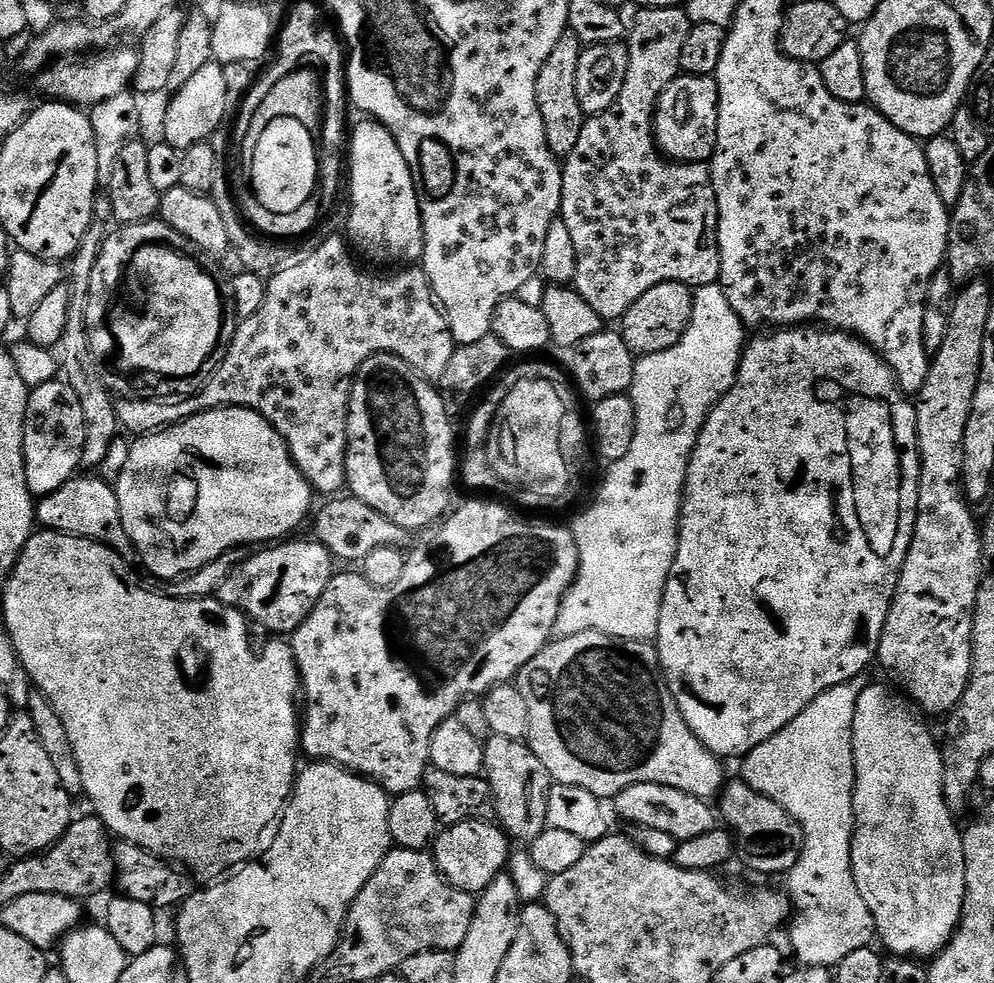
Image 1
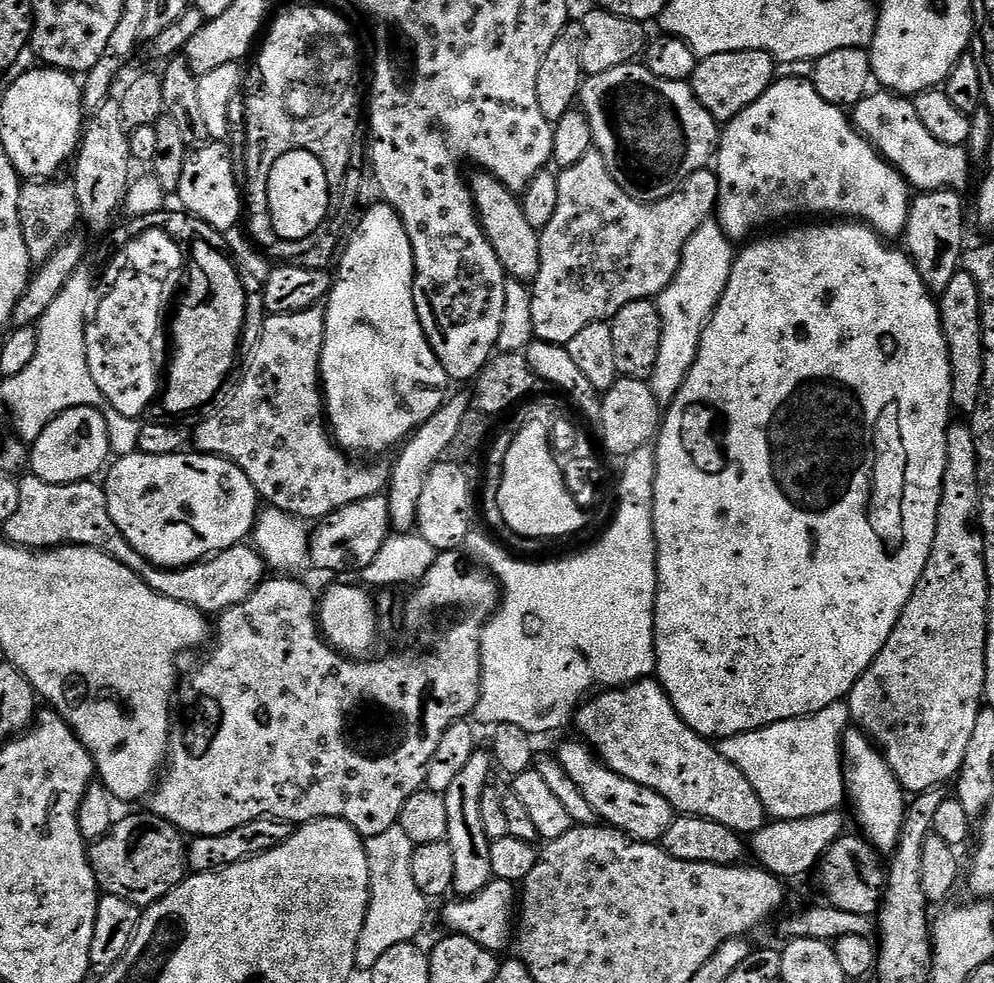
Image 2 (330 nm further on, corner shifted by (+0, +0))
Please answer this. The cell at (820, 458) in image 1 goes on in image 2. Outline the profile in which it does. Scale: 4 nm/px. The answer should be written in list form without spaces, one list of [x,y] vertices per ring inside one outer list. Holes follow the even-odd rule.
[[[828,222],[828,223],[825,223],[825,224],[828,224],[828,225],[826,225],[826,226],[825,226],[825,228],[796,228],[796,229],[794,229],[794,230],[793,230],[793,232],[784,232],[784,233],[782,233],[782,234],[781,234],[781,236],[776,236],[776,237],[774,237],[774,238],[773,238],[773,240],[760,240],[760,241],[758,241],[758,242],[757,242],[757,244],[752,244],[752,243],[749,243],[749,244],[748,244],[748,245],[747,245],[747,246],[744,246],[744,247],[748,247],[748,246],[749,246],[749,248],[744,248],[744,249],[742,249],[742,250],[741,250],[741,252],[740,252],[740,249],[739,249],[739,252],[738,252],[738,255],[737,255],[737,256],[736,256],[736,257],[735,257],[735,259],[733,259],[733,262],[732,262],[732,273],[731,273],[731,274],[730,274],[730,282],[729,282],[729,283],[728,283],[728,285],[727,285],[727,286],[726,286],[726,290],[725,290],[725,291],[724,291],[724,293],[723,293],[723,294],[722,294],[722,298],[721,298],[721,299],[720,299],[720,301],[719,301],[719,302],[718,302],[718,306],[717,306],[717,307],[716,307],[716,309],[714,309],[714,311],[713,311],[713,312],[712,312],[712,317],[710,317],[710,319],[709,319],[709,320],[708,320],[708,325],[706,325],[706,326],[705,326],[705,327],[704,327],[704,333],[703,333],[703,334],[702,334],[702,338],[701,338],[701,339],[700,339],[700,349],[699,349],[699,350],[698,350],[698,354],[697,354],[697,355],[696,355],[696,361],[695,361],[695,362],[694,362],[694,366],[693,366],[693,367],[692,367],[692,369],[691,369],[691,370],[690,370],[690,374],[686,374],[686,382],[682,382],[682,390],[678,390],[678,394],[677,394],[677,395],[676,395],[676,397],[675,397],[675,398],[673,398],[673,399],[672,399],[672,403],[671,403],[671,404],[669,404],[669,405],[667,405],[667,408],[666,408],[666,411],[665,411],[665,412],[664,412],[664,413],[663,413],[663,416],[662,416],[662,423],[661,423],[661,425],[660,425],[660,431],[659,431],[659,433],[658,433],[658,435],[657,435],[657,437],[656,437],[656,439],[655,439],[655,441],[654,441],[654,451],[655,451],[655,453],[656,453],[656,477],[655,477],[655,478],[654,478],[654,502],[653,502],[653,503],[652,503],[652,525],[653,525],[653,526],[654,526],[654,538],[655,538],[655,539],[656,539],[656,613],[655,613],[655,614],[654,614],[654,626],[655,626],[655,627],[656,627],[656,670],[655,670],[655,673],[654,673],[654,676],[655,676],[655,679],[657,679],[657,680],[659,680],[659,682],[660,682],[660,684],[661,684],[661,685],[662,685],[662,686],[663,686],[663,688],[664,688],[664,693],[666,693],[666,695],[668,695],[668,697],[669,697],[669,698],[670,698],[670,702],[671,702],[671,703],[672,703],[672,705],[673,705],[673,706],[674,706],[674,710],[678,710],[678,714],[679,714],[679,715],[680,715],[680,717],[681,717],[681,718],[682,718],[682,719],[684,719],[684,721],[685,721],[685,722],[686,722],[686,726],[690,726],[690,727],[691,727],[691,728],[693,728],[693,729],[694,729],[694,731],[696,731],[696,733],[698,733],[698,734],[699,734],[699,735],[700,735],[700,736],[702,736],[702,737],[704,737],[704,739],[705,739],[705,740],[711,740],[711,741],[713,741],[713,742],[719,742],[719,741],[722,741],[722,740],[725,740],[725,739],[726,739],[726,738],[730,738],[730,737],[731,737],[731,736],[737,736],[737,735],[738,735],[738,734],[746,734],[746,733],[747,733],[747,732],[753,732],[753,731],[754,731],[754,730],[758,730],[758,729],[759,729],[759,728],[765,728],[765,727],[766,727],[766,726],[770,726],[770,725],[771,725],[771,724],[773,724],[773,723],[774,723],[774,722],[782,722],[782,721],[783,721],[783,720],[793,720],[793,719],[794,719],[794,718],[802,718],[802,717],[803,717],[803,716],[813,716],[813,715],[814,715],[814,714],[818,714],[818,710],[826,710],[826,706],[830,706],[830,705],[831,705],[831,704],[839,704],[839,703],[841,703],[841,701],[843,701],[843,700],[844,700],[844,699],[845,699],[845,698],[847,698],[847,696],[848,696],[848,695],[849,695],[849,694],[850,694],[850,690],[851,690],[851,689],[852,689],[852,687],[853,687],[853,686],[855,686],[855,684],[856,684],[856,683],[857,683],[857,682],[858,682],[858,678],[862,678],[862,674],[863,674],[863,673],[864,673],[864,672],[865,672],[865,670],[867,670],[867,669],[868,669],[868,667],[870,667],[870,666],[871,666],[871,665],[872,665],[872,663],[873,663],[873,662],[874,662],[874,658],[878,658],[878,654],[879,654],[879,653],[880,653],[880,651],[881,651],[881,650],[882,650],[882,646],[886,646],[886,642],[887,642],[887,641],[888,641],[888,639],[889,639],[889,638],[890,638],[890,634],[891,634],[891,633],[892,633],[892,631],[893,631],[893,630],[894,630],[894,626],[898,626],[898,618],[902,618],[902,610],[906,610],[906,602],[910,602],[910,598],[911,598],[911,597],[912,597],[912,595],[913,595],[913,594],[914,594],[914,586],[918,586],[918,582],[919,582],[919,581],[920,581],[920,579],[921,579],[921,578],[922,578],[922,570],[926,570],[926,562],[927,562],[927,561],[928,561],[928,559],[929,559],[929,558],[930,558],[930,550],[931,550],[931,549],[932,549],[932,547],[933,547],[933,546],[934,546],[934,534],[935,534],[935,533],[936,533],[936,519],[937,519],[937,518],[938,518],[938,506],[939,506],[939,505],[940,505],[940,491],[941,491],[941,490],[942,490],[942,482],[943,482],[943,481],[944,481],[944,471],[945,471],[945,470],[946,470],[946,434],[947,434],[947,433],[948,433],[948,425],[949,425],[949,423],[950,423],[950,421],[951,421],[951,420],[952,420],[952,419],[953,419],[953,416],[954,416],[954,409],[953,409],[953,407],[952,407],[952,371],[951,371],[951,370],[950,370],[950,358],[949,358],[949,357],[948,357],[948,347],[947,347],[947,346],[946,346],[946,338],[945,338],[945,337],[944,337],[944,331],[943,331],[943,330],[942,330],[942,322],[941,322],[941,321],[940,321],[940,310],[939,310],[939,307],[938,307],[938,304],[937,304],[937,301],[936,301],[936,300],[935,300],[935,299],[934,299],[934,296],[933,296],[933,293],[931,293],[931,292],[929,292],[929,290],[928,290],[928,287],[926,287],[926,285],[924,285],[924,283],[923,283],[923,282],[922,282],[922,278],[921,278],[921,277],[920,277],[920,275],[919,275],[919,274],[918,274],[918,270],[917,270],[917,269],[916,269],[916,267],[915,267],[915,266],[914,266],[914,262],[913,262],[913,261],[912,261],[912,259],[910,259],[910,258],[909,258],[909,257],[908,257],[908,254],[907,254],[907,251],[904,251],[904,250],[901,250],[901,249],[900,249],[900,248],[899,248],[899,247],[897,247],[897,248],[898,248],[898,249],[896,249],[896,248],[887,248],[887,246],[886,246],[886,245],[884,245],[884,244],[887,244],[887,243],[886,243],[886,240],[885,240],[885,237],[883,237],[883,236],[881,236],[881,235],[880,235],[880,233],[878,233],[878,232],[873,232],[873,231],[872,231],[872,229],[871,229],[871,228],[869,228],[869,227],[868,227],[868,225],[867,225],[867,224],[865,224],[865,223],[863,223],[863,222]]]

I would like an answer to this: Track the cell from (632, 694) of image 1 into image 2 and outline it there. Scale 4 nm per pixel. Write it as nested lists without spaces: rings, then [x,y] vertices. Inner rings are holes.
[[[639,680],[636,684],[625,684],[622,690],[604,690],[593,695],[577,711],[574,724],[580,727],[579,735],[607,768],[630,782],[638,782],[662,794],[662,798],[666,798],[666,802],[670,802],[677,813],[705,816],[707,820],[722,822],[722,826],[730,826],[730,830],[741,834],[757,832],[766,823],[762,802],[758,794],[754,794],[754,786],[746,782],[746,774],[742,774],[742,770],[738,770],[734,762],[722,758],[719,747],[713,741],[705,740],[693,728],[686,726],[686,722],[680,717],[678,710],[674,710],[670,698],[664,693],[659,680]]]

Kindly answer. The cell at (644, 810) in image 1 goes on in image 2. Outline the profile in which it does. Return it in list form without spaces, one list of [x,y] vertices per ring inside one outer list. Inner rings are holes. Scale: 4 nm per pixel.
[[[576,740],[561,746],[560,752],[558,751],[558,759],[562,770],[566,770],[566,774],[570,774],[570,778],[574,781],[574,786],[578,786],[578,790],[582,790],[582,798],[586,798],[586,802],[590,802],[597,817],[605,825],[625,832],[634,840],[663,841],[666,830],[674,819],[674,810],[670,806],[670,802],[666,802],[666,798],[662,798],[662,794],[658,794],[638,782],[630,782],[626,778],[622,778],[617,772],[607,768],[587,743]]]

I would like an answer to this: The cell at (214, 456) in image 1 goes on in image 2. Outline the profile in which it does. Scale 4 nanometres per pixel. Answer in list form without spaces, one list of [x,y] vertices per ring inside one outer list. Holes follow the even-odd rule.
[[[137,450],[129,456],[119,457],[115,463],[107,469],[108,481],[102,484],[110,518],[114,518],[114,526],[118,526],[126,542],[134,546],[142,558],[159,568],[185,568],[188,564],[199,564],[207,557],[247,541],[255,529],[258,497],[254,486],[237,464],[223,460],[221,456],[206,456],[195,450],[159,456]]]

